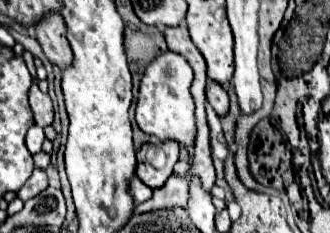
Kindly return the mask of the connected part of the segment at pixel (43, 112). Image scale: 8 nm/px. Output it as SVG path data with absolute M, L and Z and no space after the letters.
M33 81L33 87L29 91L29 103L35 115L35 125L39 127L49 127L53 123L53 103L49 99L49 95L43 95L37 87L37 81Z

